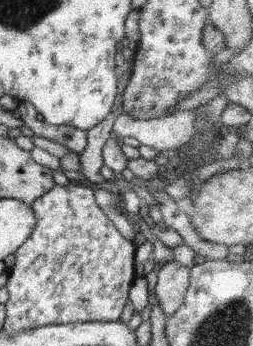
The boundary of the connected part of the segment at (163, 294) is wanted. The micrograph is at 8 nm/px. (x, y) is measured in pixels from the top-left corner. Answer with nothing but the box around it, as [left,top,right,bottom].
[156,262,190,317]

